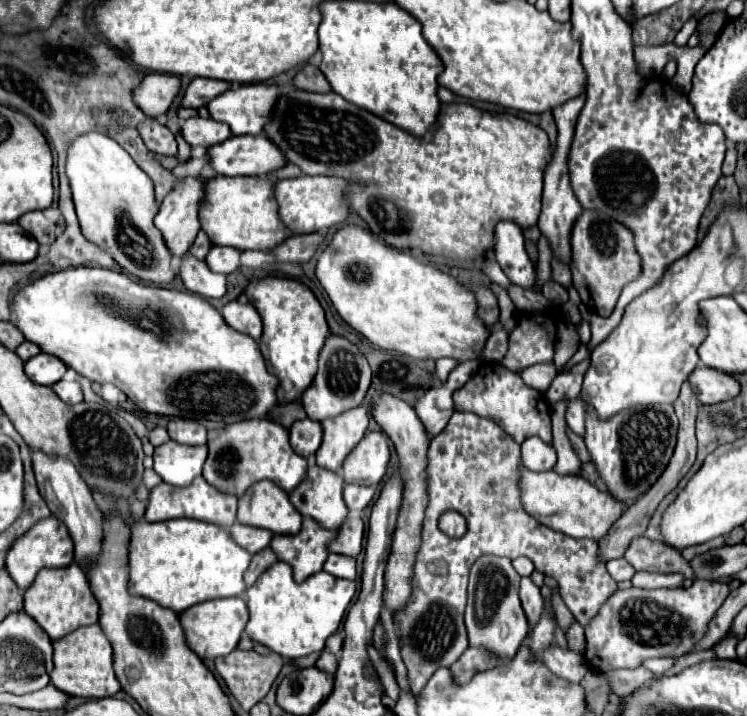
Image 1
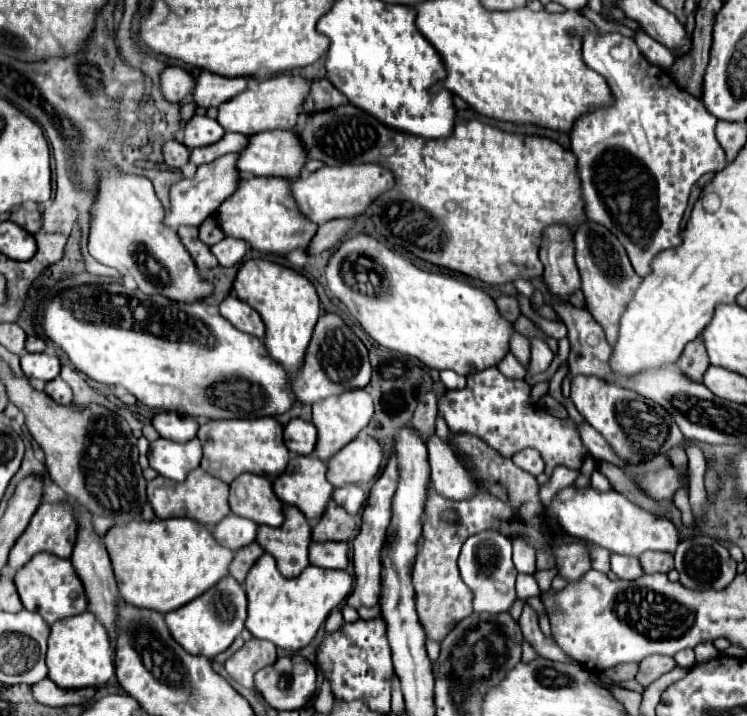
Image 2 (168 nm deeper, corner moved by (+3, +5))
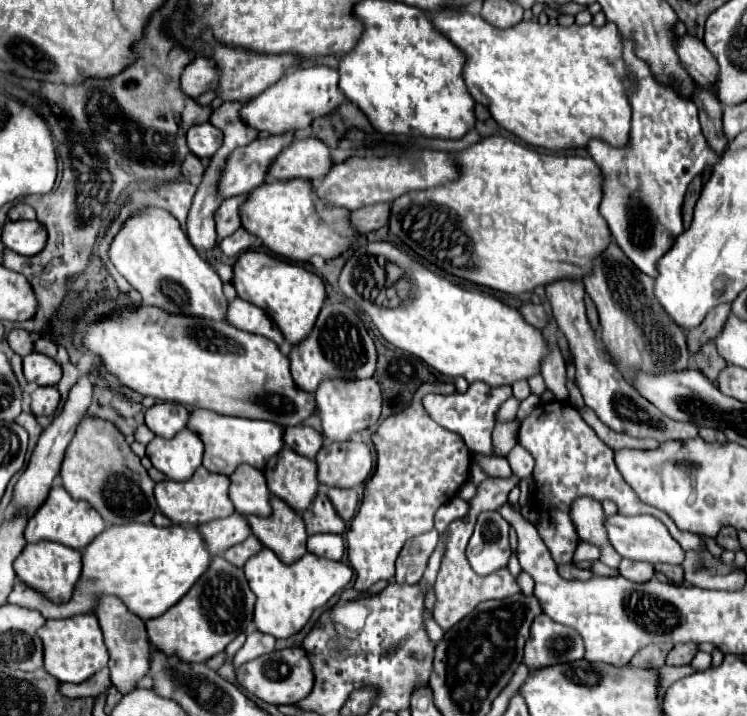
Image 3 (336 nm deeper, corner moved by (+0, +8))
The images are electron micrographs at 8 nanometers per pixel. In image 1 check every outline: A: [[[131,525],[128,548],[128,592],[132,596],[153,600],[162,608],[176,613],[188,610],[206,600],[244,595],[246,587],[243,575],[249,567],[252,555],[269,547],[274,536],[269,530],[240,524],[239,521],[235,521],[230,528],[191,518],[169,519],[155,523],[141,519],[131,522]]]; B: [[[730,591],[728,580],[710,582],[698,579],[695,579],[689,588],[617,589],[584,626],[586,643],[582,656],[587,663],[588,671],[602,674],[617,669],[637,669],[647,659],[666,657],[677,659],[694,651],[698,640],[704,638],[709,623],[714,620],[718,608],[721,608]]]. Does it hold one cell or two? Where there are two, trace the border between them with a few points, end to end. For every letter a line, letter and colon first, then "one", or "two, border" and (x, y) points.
A: two, border (230, 528), (228, 531), (232, 539), (252, 554)
B: one

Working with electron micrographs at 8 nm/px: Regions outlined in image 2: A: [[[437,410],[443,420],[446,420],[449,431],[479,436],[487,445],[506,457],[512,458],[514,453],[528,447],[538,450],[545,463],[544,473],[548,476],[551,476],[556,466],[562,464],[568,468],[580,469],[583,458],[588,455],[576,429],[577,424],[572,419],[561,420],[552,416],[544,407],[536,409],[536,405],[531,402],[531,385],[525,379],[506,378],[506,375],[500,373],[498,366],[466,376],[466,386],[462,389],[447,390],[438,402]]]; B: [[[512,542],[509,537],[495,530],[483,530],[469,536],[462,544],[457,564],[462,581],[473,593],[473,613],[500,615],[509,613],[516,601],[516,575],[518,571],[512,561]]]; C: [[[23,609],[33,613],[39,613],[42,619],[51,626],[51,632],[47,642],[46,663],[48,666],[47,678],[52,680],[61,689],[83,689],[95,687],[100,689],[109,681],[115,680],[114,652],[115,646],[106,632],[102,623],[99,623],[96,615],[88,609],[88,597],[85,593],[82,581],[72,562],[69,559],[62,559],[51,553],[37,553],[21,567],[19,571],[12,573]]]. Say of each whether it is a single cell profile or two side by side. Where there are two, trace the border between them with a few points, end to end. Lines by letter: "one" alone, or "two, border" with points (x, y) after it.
A: one
B: one
C: two, border (88, 610), (62, 618), (50, 625)

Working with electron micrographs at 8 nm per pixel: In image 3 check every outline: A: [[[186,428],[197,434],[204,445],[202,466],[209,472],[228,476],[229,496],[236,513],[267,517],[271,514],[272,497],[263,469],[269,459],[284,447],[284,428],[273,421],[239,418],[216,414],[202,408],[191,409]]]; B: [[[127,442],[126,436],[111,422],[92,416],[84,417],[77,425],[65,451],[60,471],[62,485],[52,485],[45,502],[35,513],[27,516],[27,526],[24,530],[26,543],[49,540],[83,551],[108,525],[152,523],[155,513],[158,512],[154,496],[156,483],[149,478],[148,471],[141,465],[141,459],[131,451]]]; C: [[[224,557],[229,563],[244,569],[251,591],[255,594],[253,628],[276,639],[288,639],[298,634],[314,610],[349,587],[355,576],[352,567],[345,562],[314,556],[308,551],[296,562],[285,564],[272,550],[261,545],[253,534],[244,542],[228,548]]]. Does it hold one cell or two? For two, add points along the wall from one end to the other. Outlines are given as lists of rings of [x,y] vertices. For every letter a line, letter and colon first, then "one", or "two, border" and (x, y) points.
A: two, border (262, 471), (248, 463), (241, 463), (228, 477)
B: two, border (62, 484), (74, 498), (86, 501), (107, 525)
C: two, border (264, 547), (244, 565), (244, 568)

